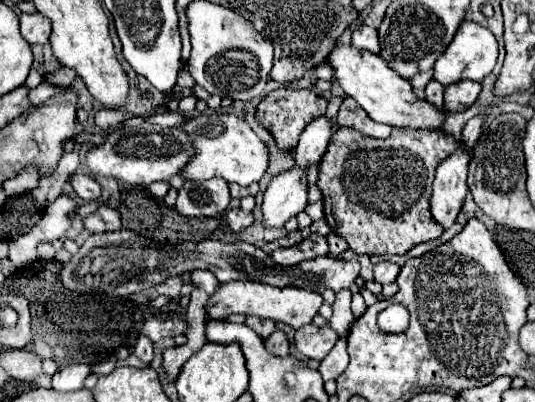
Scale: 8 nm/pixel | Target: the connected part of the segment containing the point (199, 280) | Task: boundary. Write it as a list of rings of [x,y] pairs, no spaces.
[[[194,269],[190,273],[190,283],[196,289],[200,289],[200,291],[204,291],[208,295],[212,295],[220,287],[220,281],[216,279],[216,275],[212,271],[206,271],[206,269]]]

